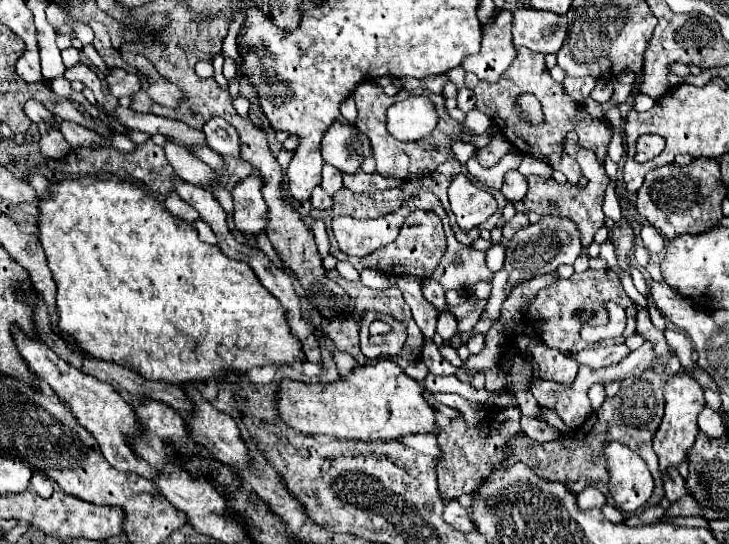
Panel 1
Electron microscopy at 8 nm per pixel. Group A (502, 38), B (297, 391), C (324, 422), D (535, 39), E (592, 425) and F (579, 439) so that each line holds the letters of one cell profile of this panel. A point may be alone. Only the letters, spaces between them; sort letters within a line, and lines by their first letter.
A
B C
D
E F

